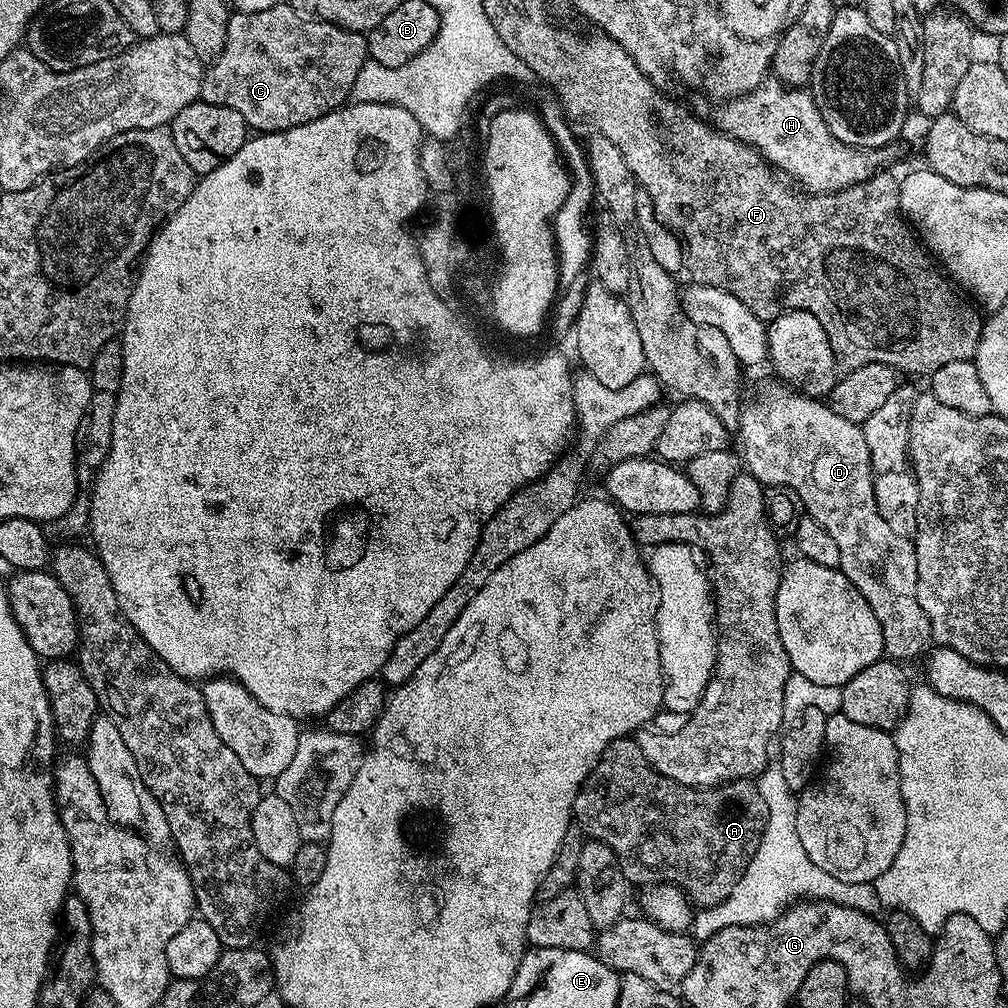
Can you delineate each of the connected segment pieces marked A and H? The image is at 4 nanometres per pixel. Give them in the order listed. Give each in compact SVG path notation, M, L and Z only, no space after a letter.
M632 738L615 740L606 746L606 750L602 750L602 758L598 758L594 770L588 775L586 782L580 788L580 793L574 798L572 815L585 837L600 840L606 846L610 846L610 850L614 850L614 858L618 858L620 869L624 871L624 877L633 885L640 883L640 885L643 885L645 881L675 884L677 888L684 891L689 901L700 910L712 908L715 904L722 903L728 897L734 885L743 881L744 871L753 867L756 860L758 842L764 837L764 822L768 819L766 802L762 802L762 794L758 794L758 786L751 779L731 780L728 784L717 784L715 788L692 788L689 784L674 782L674 778L666 778L653 768L650 761L642 754L640 745Z
M768 78L757 85L755 91L737 95L725 104L728 105L724 108L724 116L714 121L715 127L725 136L732 136L741 144L751 146L777 173L783 174L789 181L797 180L800 183L797 185L809 194L841 192L861 184L873 175L874 167L872 168L872 160L868 157L871 155L865 149L838 142L838 138L830 134L830 126L822 122L822 114L814 102L811 91L803 87L788 87L775 78Z

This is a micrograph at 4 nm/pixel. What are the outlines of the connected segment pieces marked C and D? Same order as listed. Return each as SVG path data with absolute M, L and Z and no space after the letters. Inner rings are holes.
M282 2L278 6L270 6L270 10L258 10L257 12L233 11L229 15L226 26L226 46L222 46L222 54L218 54L218 58L211 60L205 67L199 99L214 106L230 106L230 110L238 110L238 114L242 114L242 118L248 123L253 133L281 132L287 128L302 126L306 122L314 122L314 118L322 118L333 112L335 108L343 108L345 104L349 103L352 87L358 78L358 70L362 70L362 66L369 63L369 60L365 33L352 32L349 28L339 28L336 24L328 23L327 20L309 18L297 12L291 3Z
M776 382L772 396L756 396L749 404L747 401L743 405L739 432L742 464L750 475L761 485L777 484L794 490L804 504L805 513L822 522L822 526L826 526L826 531L834 537L834 542L838 542L839 569L846 578L850 578L862 598L870 602L870 610L874 610L874 618L878 618L882 626L885 653L897 662L912 660L920 651L923 653L932 640L932 631L926 610L918 606L916 546L909 537L898 534L898 530L894 530L878 510L878 502L874 498L870 446L866 446L863 427L834 414L823 399L802 396L787 384Z

